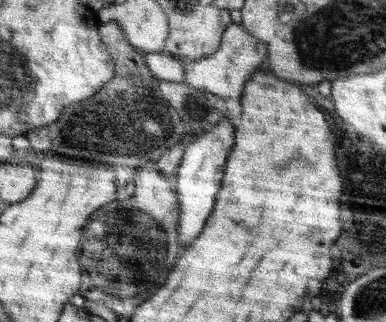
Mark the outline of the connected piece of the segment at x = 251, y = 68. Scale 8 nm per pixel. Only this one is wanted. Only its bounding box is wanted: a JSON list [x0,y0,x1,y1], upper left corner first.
[184,24,267,99]

